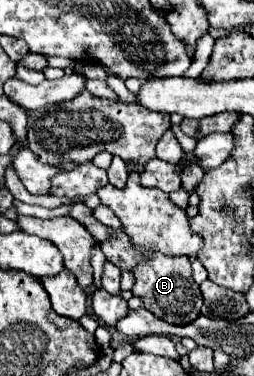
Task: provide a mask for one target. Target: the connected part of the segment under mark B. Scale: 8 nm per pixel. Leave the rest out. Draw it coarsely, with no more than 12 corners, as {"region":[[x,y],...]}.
{"region":[[154,253],[134,269],[132,295],[170,325],[204,303],[188,257]]}

